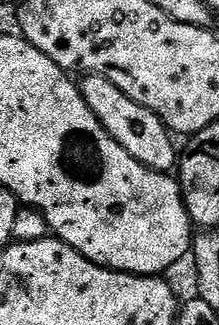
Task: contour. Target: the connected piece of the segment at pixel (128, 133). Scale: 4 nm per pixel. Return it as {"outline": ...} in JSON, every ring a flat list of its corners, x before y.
{"outline":[[84,75,78,81,78,86,85,98,85,106,89,106,93,114,97,114,97,122,101,122,113,142,117,142,117,146,121,146,128,154,133,154,133,158,137,158,141,166,166,173,176,167,177,148,175,152,175,144,171,141,173,133,160,116,153,114,153,110,133,102,133,98,125,94,125,90,117,90,117,86,113,86,113,82,109,82,109,78,104,76]]}

